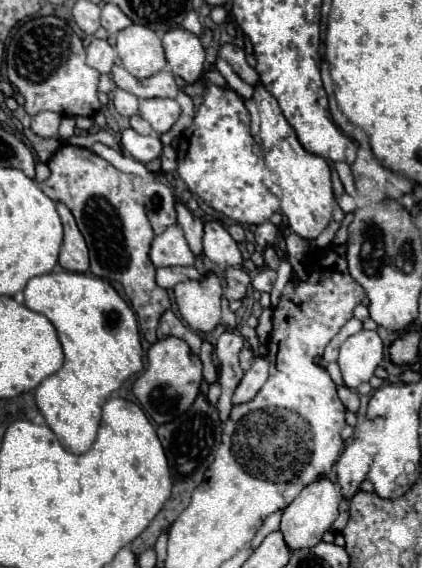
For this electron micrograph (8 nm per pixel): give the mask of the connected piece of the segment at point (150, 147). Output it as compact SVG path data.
M132 127L124 129L122 135L120 135L120 145L124 149L124 153L132 155L134 159L142 161L142 163L148 163L152 159L156 159L162 151L162 143L156 135L138 135Z

